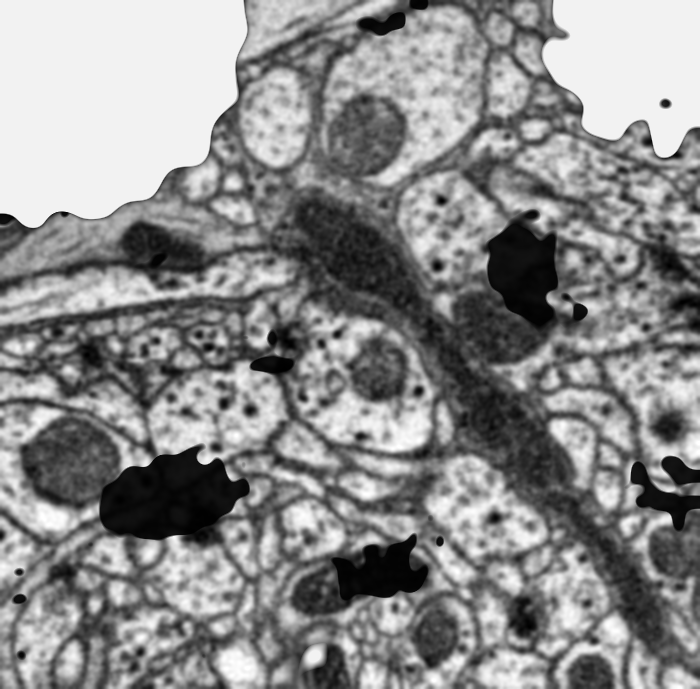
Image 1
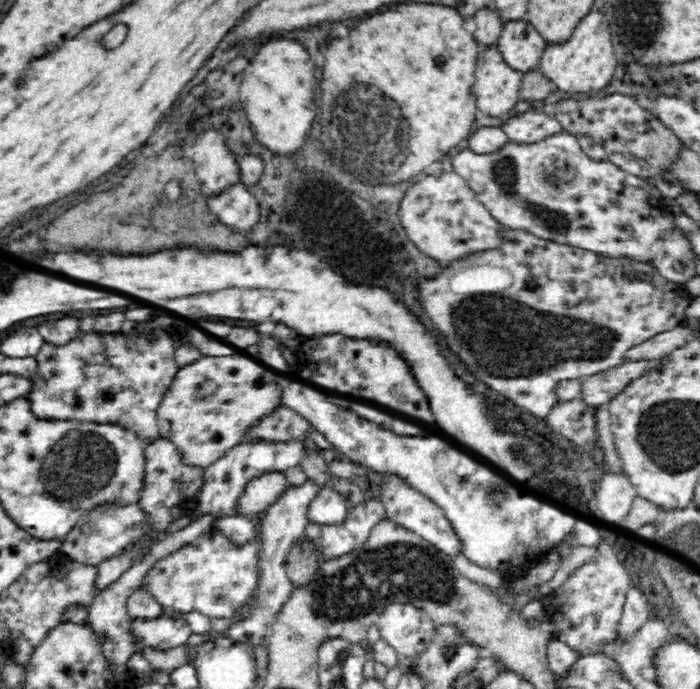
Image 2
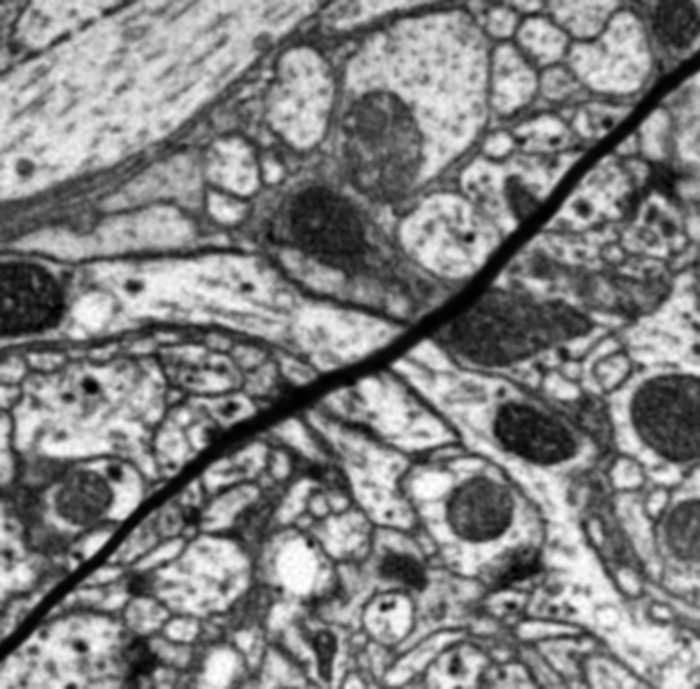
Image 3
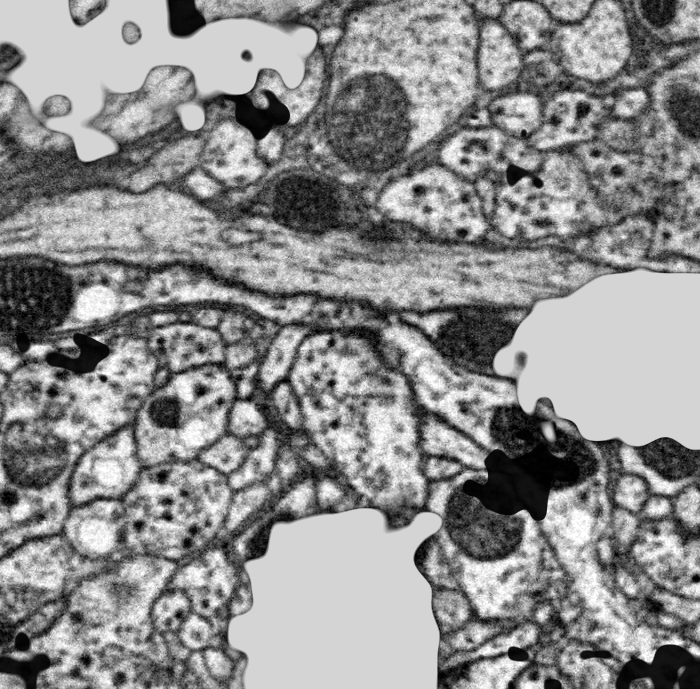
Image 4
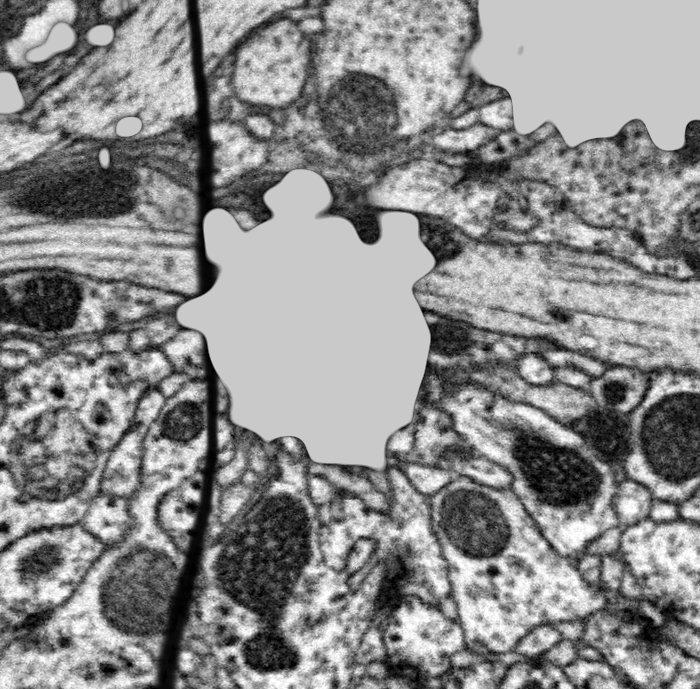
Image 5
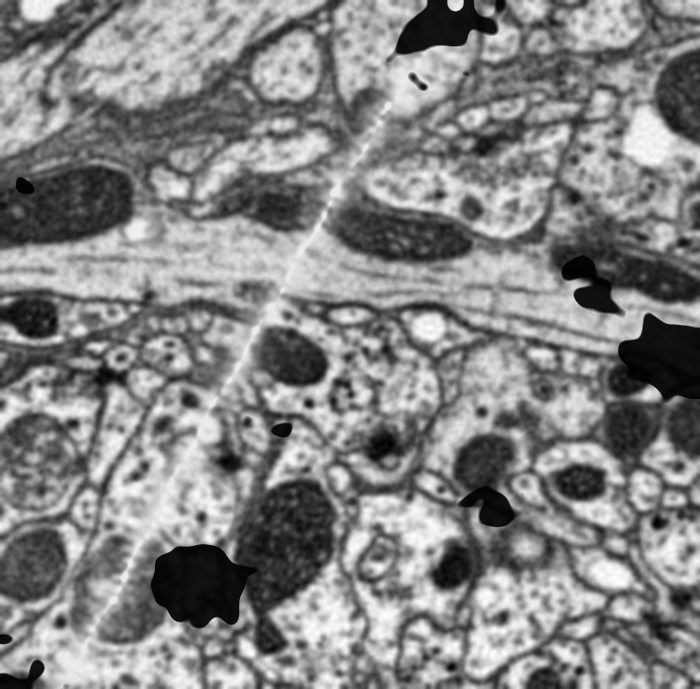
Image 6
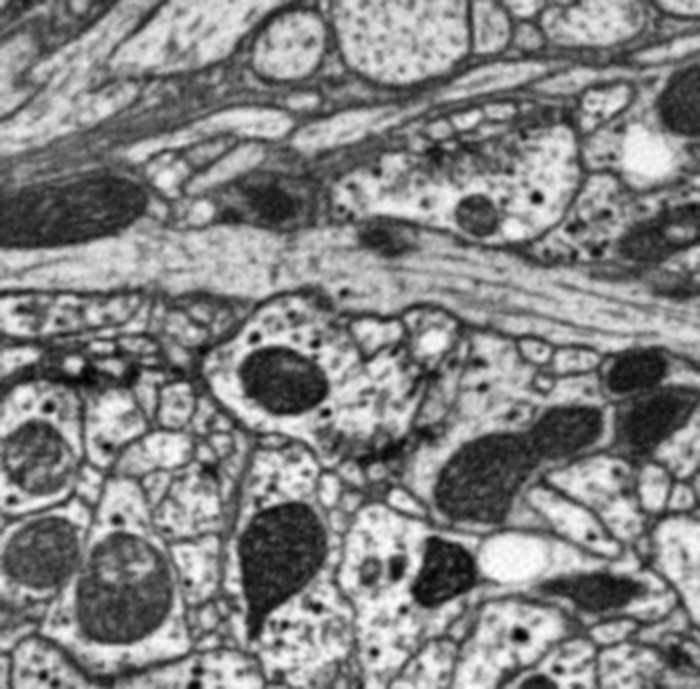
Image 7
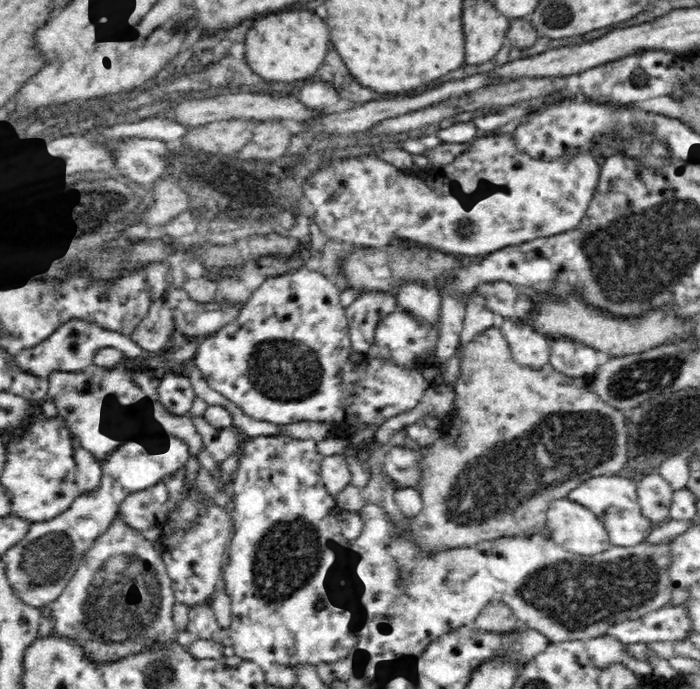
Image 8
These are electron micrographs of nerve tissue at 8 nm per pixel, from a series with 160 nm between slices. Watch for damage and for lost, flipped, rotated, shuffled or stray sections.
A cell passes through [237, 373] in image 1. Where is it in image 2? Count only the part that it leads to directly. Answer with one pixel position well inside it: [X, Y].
[206, 427]

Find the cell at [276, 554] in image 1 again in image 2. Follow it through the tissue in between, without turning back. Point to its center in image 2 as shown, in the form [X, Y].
[284, 523]

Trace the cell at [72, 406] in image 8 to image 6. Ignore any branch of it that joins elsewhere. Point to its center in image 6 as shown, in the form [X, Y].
[123, 415]

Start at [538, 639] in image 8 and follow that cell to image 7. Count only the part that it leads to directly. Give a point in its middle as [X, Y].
[428, 675]

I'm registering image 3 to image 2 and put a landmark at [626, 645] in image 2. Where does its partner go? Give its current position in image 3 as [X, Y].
[618, 633]

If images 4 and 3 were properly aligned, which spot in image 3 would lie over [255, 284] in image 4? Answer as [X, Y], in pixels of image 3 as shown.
[264, 310]

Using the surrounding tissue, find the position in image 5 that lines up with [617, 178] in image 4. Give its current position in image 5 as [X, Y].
[605, 181]

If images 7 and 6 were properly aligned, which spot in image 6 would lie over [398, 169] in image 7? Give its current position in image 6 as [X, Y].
[393, 168]

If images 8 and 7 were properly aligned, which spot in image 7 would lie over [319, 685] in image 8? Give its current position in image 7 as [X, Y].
[316, 679]

